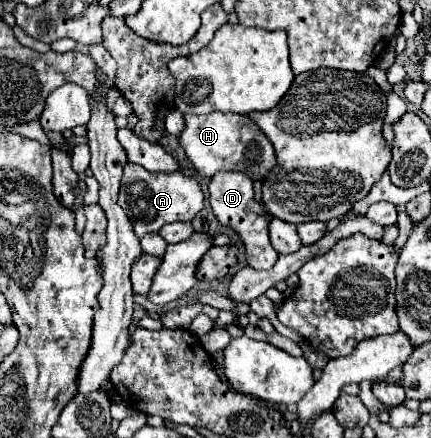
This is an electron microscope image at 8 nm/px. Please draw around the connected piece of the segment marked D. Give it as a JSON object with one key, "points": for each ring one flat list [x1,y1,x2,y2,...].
{"points":[[219,171,217,175,211,177,209,193,211,193,211,199,209,199,211,209,213,209,215,217,219,219,219,223,233,227,239,233,239,237,243,239,245,249,247,249,247,263,253,269,271,269,277,263,279,255,269,243,267,225,269,225,271,217,253,199,253,181,241,171]]}

